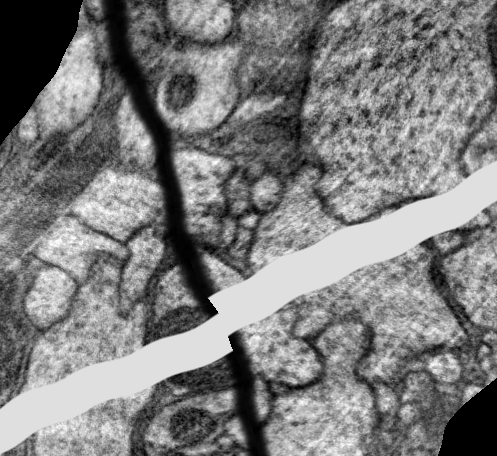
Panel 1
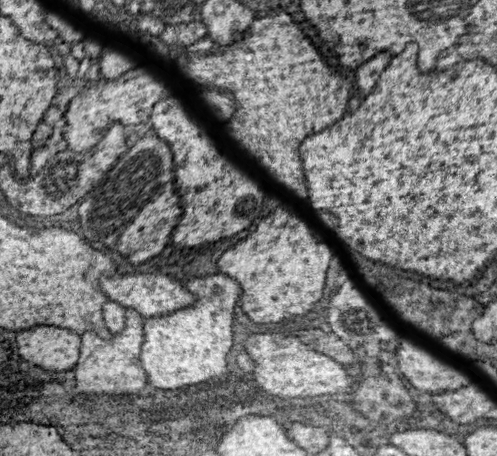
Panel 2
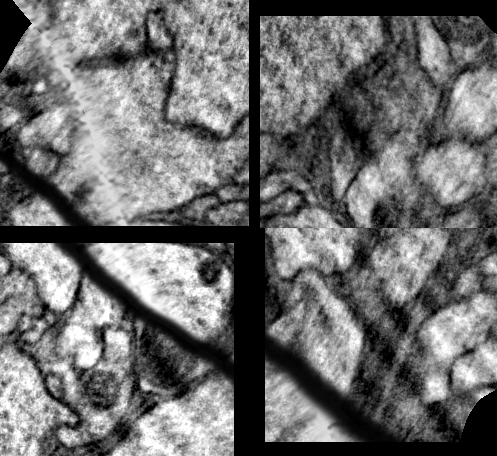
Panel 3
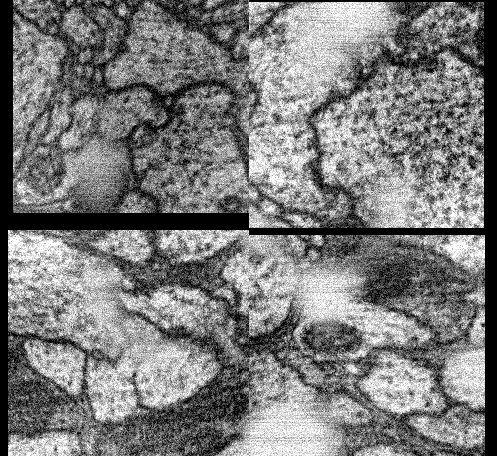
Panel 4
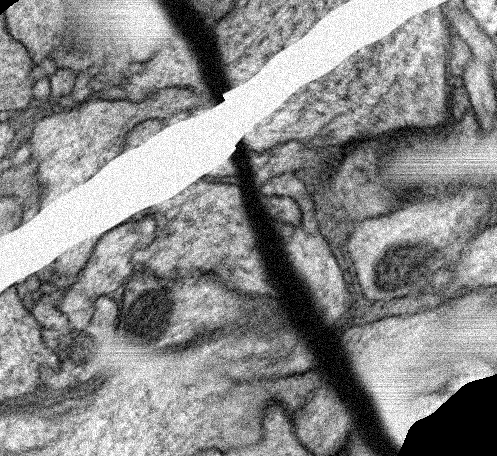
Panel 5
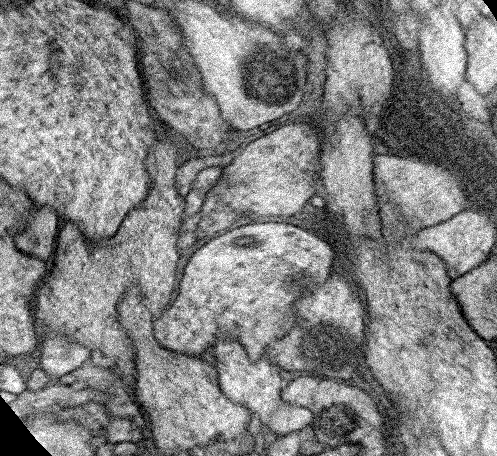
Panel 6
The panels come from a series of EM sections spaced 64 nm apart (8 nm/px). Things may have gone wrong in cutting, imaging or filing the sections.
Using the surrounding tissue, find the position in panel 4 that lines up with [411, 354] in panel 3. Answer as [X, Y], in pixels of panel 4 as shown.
[208, 437]

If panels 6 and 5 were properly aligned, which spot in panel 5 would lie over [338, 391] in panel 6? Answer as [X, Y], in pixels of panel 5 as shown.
[106, 342]

